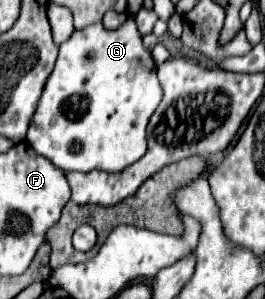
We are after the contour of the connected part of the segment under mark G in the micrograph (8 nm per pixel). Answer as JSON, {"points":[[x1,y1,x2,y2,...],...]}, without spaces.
{"points":[[128,18,116,30,92,24,84,30,76,30,72,38,60,46,60,56,44,86,26,140,34,152,46,156,62,170,120,172,146,154,146,126,160,100,162,88,156,78,156,64,142,46,142,36,136,30,134,18]]}

